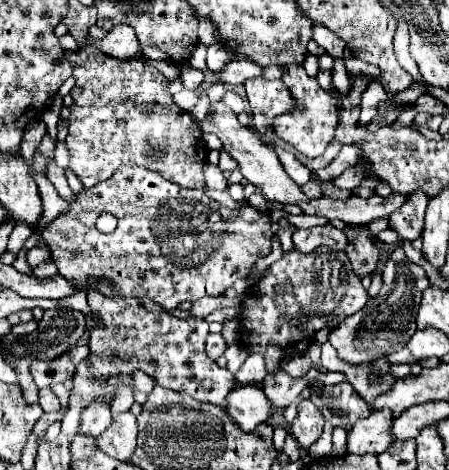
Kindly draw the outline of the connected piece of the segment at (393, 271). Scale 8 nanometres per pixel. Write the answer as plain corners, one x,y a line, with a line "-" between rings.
395,249
383,269
383,289
375,299
369,299
365,309
347,317
337,329
329,333
329,343
335,347
339,359
349,365
369,365
379,357
391,355
407,345
407,339
415,333
415,311
419,307
421,293
429,287
429,279
423,267
411,263
403,249

